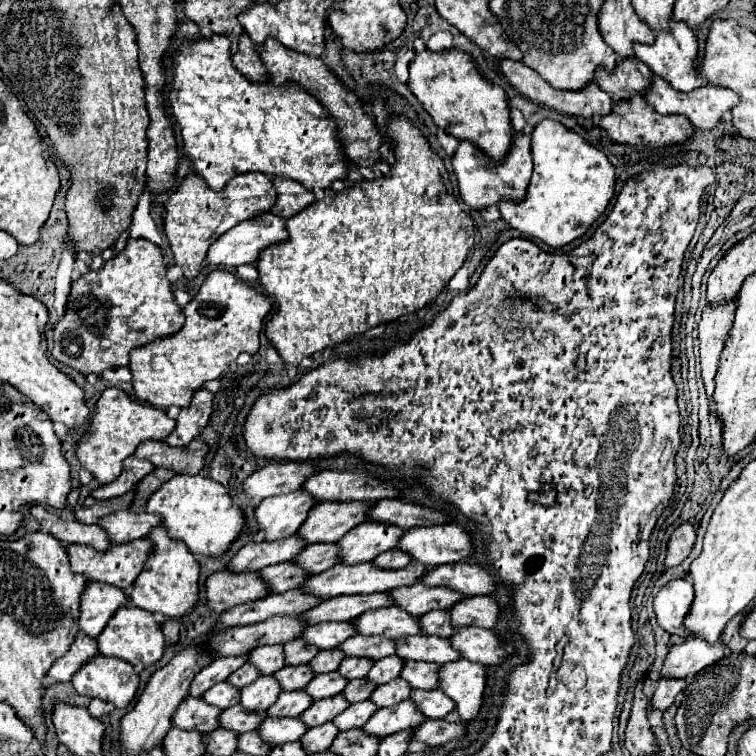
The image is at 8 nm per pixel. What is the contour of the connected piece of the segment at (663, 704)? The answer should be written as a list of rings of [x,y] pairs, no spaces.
[[[660,678],[658,680],[658,686],[654,690],[654,696],[652,696],[652,704],[654,708],[658,710],[666,710],[674,704],[676,696],[684,690],[686,686],[686,680],[674,680],[674,678]]]

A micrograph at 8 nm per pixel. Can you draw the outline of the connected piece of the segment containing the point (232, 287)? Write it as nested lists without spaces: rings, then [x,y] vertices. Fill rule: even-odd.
[[[214,270],[204,280],[198,296],[184,306],[186,324],[172,338],[156,340],[148,348],[132,350],[130,372],[138,400],[156,408],[188,408],[194,392],[204,382],[220,378],[242,354],[256,354],[260,348],[260,330],[272,312],[272,300],[250,288],[228,270]]]

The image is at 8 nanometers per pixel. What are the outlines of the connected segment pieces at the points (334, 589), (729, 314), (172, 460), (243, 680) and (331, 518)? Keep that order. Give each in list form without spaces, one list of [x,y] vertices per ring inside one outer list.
[[[362,562],[362,564],[338,564],[336,568],[330,568],[328,572],[320,572],[314,574],[312,580],[308,580],[306,586],[302,586],[304,592],[310,592],[314,596],[320,598],[334,598],[334,596],[342,596],[342,594],[372,594],[372,592],[390,592],[394,588],[400,586],[412,586],[416,584],[426,572],[426,566],[420,562],[410,562],[406,568],[402,570],[386,570],[386,568],[378,568],[372,562]]]
[[[728,302],[724,306],[706,306],[702,320],[698,324],[698,342],[700,342],[700,364],[702,364],[702,380],[708,394],[710,418],[718,418],[714,404],[714,376],[718,372],[718,360],[726,346],[728,334],[734,322],[736,302]]]
[[[200,438],[192,440],[192,444],[182,448],[168,446],[166,442],[146,440],[136,450],[136,456],[152,460],[156,468],[164,466],[164,468],[174,468],[178,474],[200,474],[200,470],[206,464],[208,450],[210,450],[208,444],[202,442]]]
[[[246,662],[242,668],[238,668],[238,670],[228,678],[228,682],[232,682],[232,686],[236,686],[236,688],[244,688],[244,686],[248,686],[250,682],[254,682],[258,676],[260,676],[260,672],[258,672],[250,662]]]
[[[348,500],[348,502],[322,502],[318,506],[314,506],[306,518],[306,522],[300,526],[298,534],[308,542],[338,542],[348,530],[352,530],[354,526],[362,524],[368,520],[368,510],[374,506],[374,502],[356,502],[356,500]]]

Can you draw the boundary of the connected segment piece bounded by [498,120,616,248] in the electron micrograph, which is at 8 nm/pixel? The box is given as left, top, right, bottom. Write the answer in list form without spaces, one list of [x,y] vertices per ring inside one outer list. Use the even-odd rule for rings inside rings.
[[[542,120],[534,128],[532,158],[534,174],[526,200],[520,204],[504,202],[498,210],[512,228],[538,238],[552,248],[562,248],[576,238],[582,238],[600,214],[606,212],[610,200],[616,196],[616,170],[604,152],[554,120]]]

